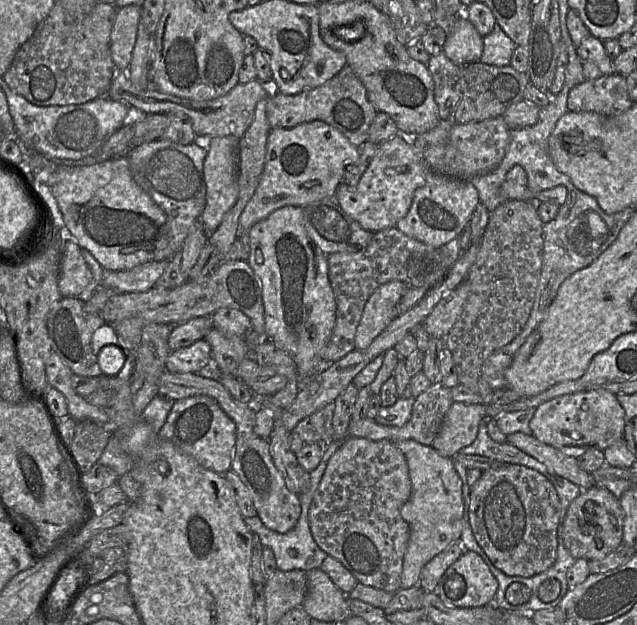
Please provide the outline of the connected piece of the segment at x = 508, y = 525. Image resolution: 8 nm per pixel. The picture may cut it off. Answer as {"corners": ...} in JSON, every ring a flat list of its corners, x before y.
{"corners":[[503,464,495,469,484,470,479,480,470,487,470,505,468,515,471,529,477,543,489,557,493,565,505,575,529,578,544,572,555,562,558,547,557,529,560,516,560,502,553,484,538,471,518,464]]}

